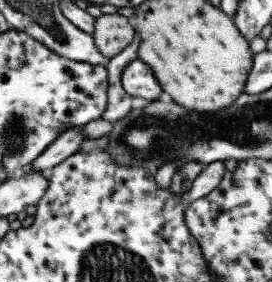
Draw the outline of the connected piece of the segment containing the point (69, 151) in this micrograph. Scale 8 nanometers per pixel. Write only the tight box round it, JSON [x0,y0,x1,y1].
[27,127,84,172]

